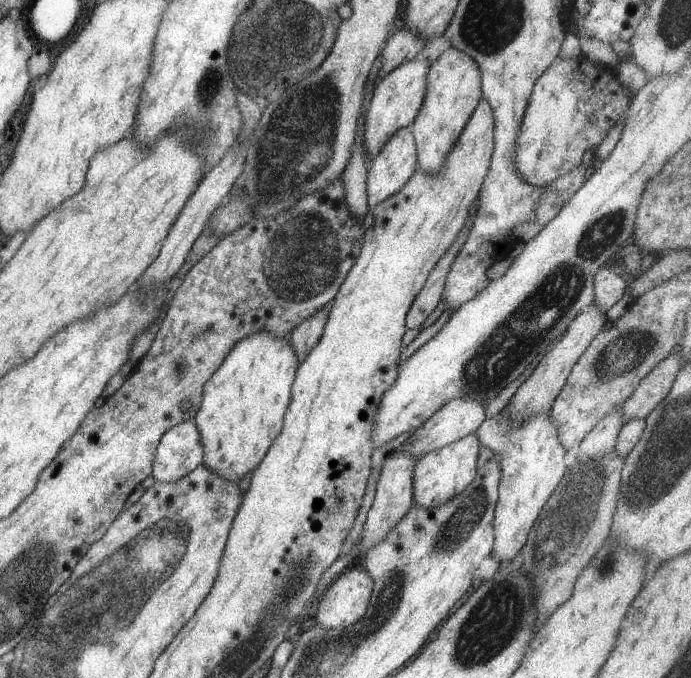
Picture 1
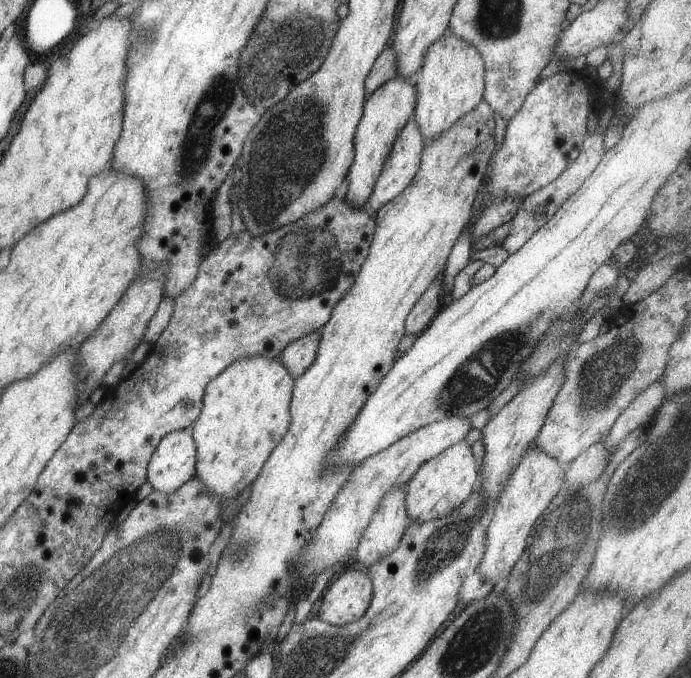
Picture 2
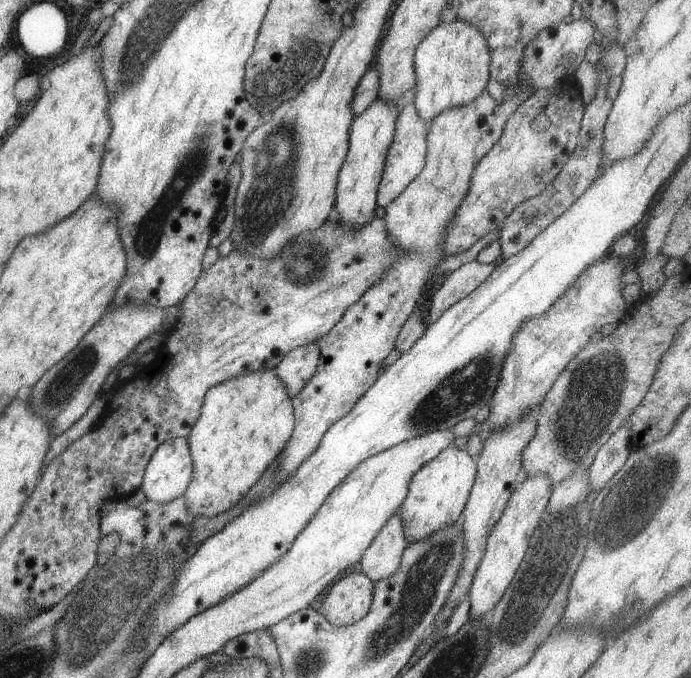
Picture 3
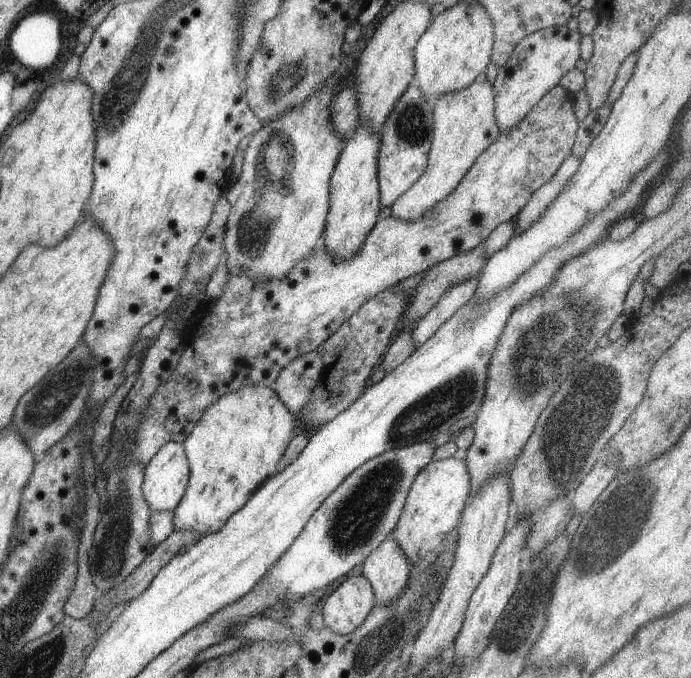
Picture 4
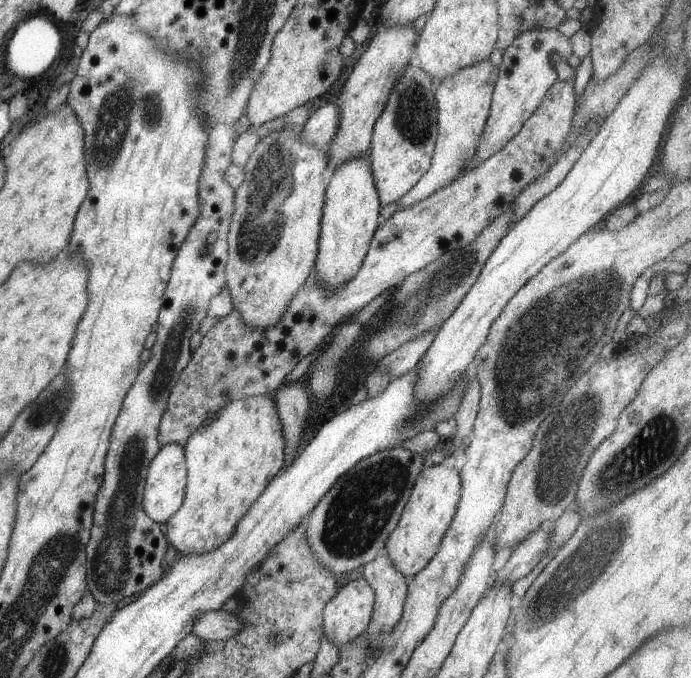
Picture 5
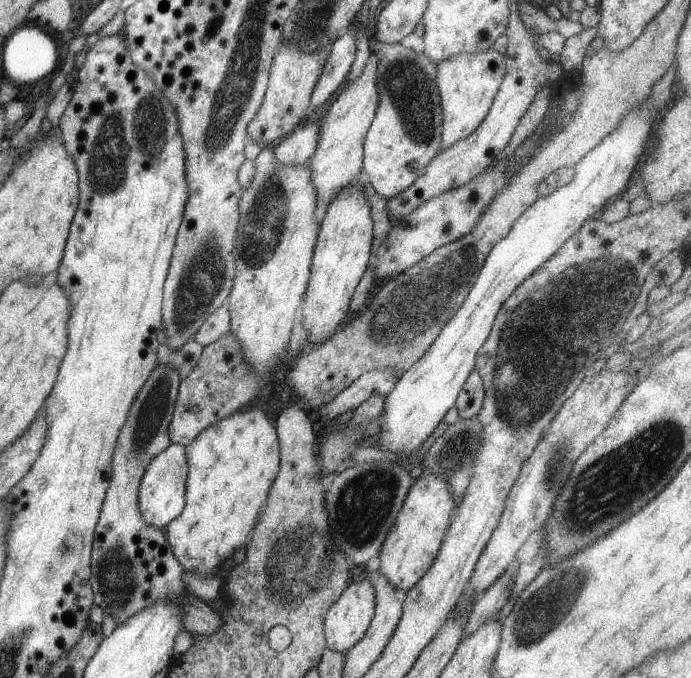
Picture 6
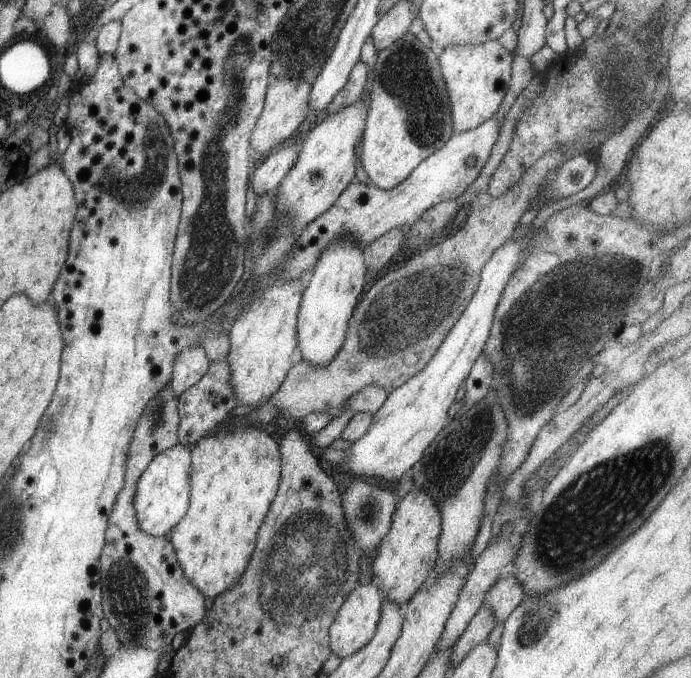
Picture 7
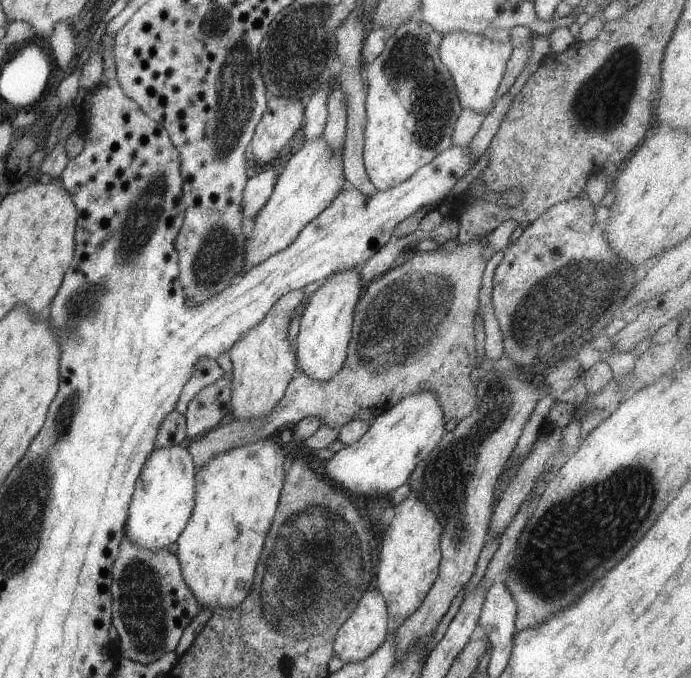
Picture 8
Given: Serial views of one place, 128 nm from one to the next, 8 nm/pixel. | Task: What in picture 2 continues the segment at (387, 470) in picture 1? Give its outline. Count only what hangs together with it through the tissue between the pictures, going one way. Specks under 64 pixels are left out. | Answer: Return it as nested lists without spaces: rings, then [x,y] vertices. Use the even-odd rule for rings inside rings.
[[[397,487],[382,497],[378,510],[365,528],[353,556],[369,569],[380,557],[389,555],[400,544],[410,523],[404,488]]]

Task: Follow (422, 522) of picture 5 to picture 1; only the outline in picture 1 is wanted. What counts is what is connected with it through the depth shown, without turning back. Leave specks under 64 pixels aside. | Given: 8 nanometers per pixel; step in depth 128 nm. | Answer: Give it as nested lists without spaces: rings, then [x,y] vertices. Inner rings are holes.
[[[472,433],[416,460],[413,470],[414,505],[423,509],[434,509],[451,501],[455,495],[470,486],[476,478],[481,447],[478,437]]]

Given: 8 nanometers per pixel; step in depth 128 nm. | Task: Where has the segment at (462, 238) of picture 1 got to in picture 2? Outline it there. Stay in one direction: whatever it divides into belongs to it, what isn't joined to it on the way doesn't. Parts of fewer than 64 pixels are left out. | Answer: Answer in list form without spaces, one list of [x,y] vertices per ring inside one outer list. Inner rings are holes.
[[[443,274],[437,277],[435,281],[424,291],[424,294],[417,300],[412,307],[410,314],[405,320],[405,335],[412,334],[418,336],[426,330],[431,324],[432,318],[441,307],[440,290],[442,289]]]

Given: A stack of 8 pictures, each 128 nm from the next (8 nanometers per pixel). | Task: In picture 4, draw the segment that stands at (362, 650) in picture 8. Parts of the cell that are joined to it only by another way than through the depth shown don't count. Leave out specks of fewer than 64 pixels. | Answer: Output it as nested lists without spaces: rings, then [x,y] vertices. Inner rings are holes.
[[[348,577],[321,604],[325,626],[339,635],[356,630],[375,606],[375,594],[363,577]]]

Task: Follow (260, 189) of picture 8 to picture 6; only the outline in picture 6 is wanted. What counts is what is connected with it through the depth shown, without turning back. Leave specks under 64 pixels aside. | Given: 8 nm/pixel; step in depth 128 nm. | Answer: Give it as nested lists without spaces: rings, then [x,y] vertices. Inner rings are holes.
[[[319,122],[315,126],[306,126],[293,130],[273,147],[275,159],[283,165],[294,166],[306,165],[317,147],[319,135]]]

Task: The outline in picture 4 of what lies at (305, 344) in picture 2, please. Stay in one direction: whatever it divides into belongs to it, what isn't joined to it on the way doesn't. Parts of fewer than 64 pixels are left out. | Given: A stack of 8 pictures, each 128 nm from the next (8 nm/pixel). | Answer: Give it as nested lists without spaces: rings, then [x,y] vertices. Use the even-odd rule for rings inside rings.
[[[316,350],[299,356],[280,371],[271,388],[295,417],[299,416],[320,380],[324,368],[321,355]]]

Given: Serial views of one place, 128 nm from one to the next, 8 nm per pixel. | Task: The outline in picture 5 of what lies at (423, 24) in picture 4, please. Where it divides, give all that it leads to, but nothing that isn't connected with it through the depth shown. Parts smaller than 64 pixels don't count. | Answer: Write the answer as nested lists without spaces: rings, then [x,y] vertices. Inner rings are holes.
[[[383,24],[368,41],[368,49],[358,58],[338,96],[337,105],[341,112],[338,128],[332,142],[327,146],[329,172],[346,161],[357,159],[369,152],[374,123],[384,112],[386,101],[392,92],[392,87],[399,79],[399,74],[406,65],[410,65],[412,56],[410,48],[416,36],[418,35],[414,30],[414,24],[403,27],[387,27]]]

